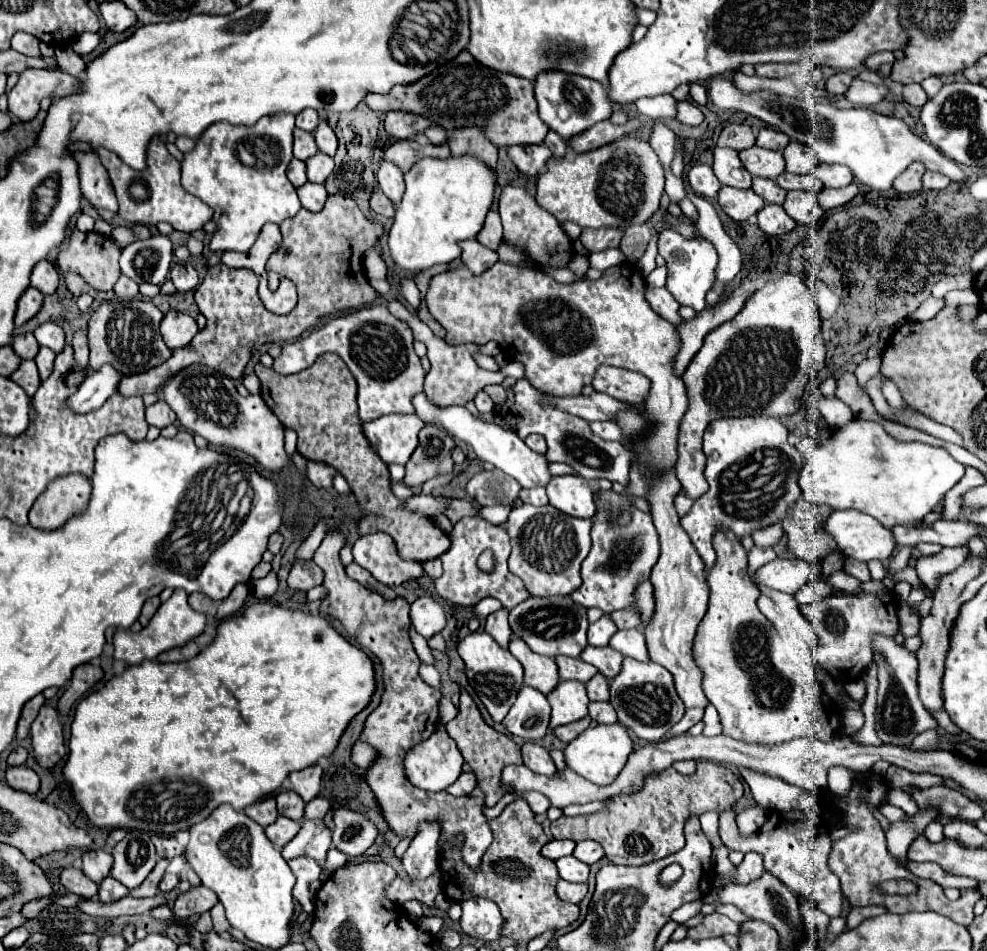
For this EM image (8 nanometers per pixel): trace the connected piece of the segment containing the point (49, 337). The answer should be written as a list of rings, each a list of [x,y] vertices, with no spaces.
[[[43,323],[35,329],[35,339],[39,341],[39,345],[49,347],[55,353],[61,353],[65,347],[65,333],[59,325],[55,323]]]

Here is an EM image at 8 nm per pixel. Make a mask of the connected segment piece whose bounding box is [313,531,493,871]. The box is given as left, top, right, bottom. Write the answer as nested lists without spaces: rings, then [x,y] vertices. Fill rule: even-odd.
[[[329,531],[319,549],[313,555],[313,561],[323,569],[325,579],[323,587],[327,589],[327,597],[319,605],[319,615],[337,619],[343,629],[361,645],[365,651],[373,653],[381,667],[383,667],[383,695],[377,709],[367,717],[361,741],[369,743],[377,751],[377,759],[367,769],[365,781],[375,795],[375,801],[381,809],[381,815],[389,829],[401,839],[411,841],[417,835],[417,827],[421,823],[437,821],[441,827],[439,837],[439,853],[445,851],[445,845],[455,839],[463,837],[459,851],[463,863],[479,871],[481,857],[493,841],[493,831],[489,827],[489,819],[483,813],[485,799],[467,795],[467,797],[453,797],[447,791],[431,793],[417,789],[413,783],[407,781],[403,771],[405,755],[419,743],[427,741],[431,733],[435,733],[439,725],[439,699],[441,693],[423,683],[419,677],[419,659],[413,651],[413,643],[409,637],[409,619],[407,619],[407,601],[403,597],[395,597],[393,601],[383,599],[381,595],[361,587],[353,579],[345,575],[345,569],[339,561],[339,551],[345,545],[345,537],[339,531]]]

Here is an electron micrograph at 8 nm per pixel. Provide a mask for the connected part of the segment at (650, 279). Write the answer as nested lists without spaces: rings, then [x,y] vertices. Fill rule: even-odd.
[[[657,267],[657,269],[653,269],[653,271],[645,277],[645,281],[647,281],[651,287],[663,287],[663,285],[665,285],[665,277],[667,277],[667,269],[665,269],[665,267]]]

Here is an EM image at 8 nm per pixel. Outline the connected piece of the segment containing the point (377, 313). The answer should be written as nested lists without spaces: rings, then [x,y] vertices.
[[[369,305],[349,315],[333,317],[327,325],[311,331],[299,341],[287,343],[281,357],[275,359],[273,369],[281,375],[293,375],[311,367],[323,353],[337,353],[353,373],[359,387],[357,405],[361,421],[371,421],[389,413],[413,413],[411,399],[423,391],[425,371],[413,349],[409,325],[393,317],[387,305]]]

